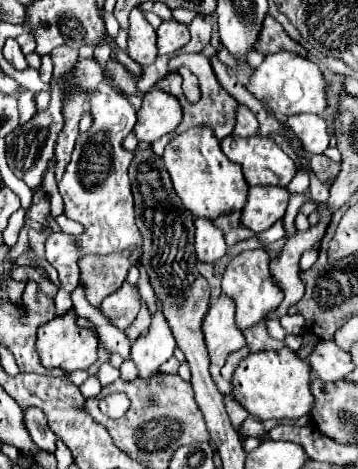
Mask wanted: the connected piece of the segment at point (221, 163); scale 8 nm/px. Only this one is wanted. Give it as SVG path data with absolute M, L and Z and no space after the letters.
M193 127L173 137L163 153L163 159L175 193L195 219L217 219L219 215L229 215L233 211L239 211L247 201L249 187L243 183L241 167L223 155L219 141L215 135L211 135L209 127Z

